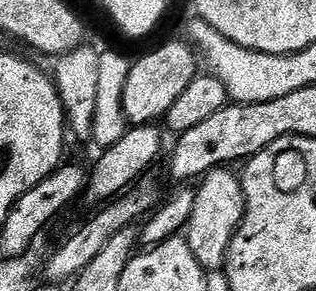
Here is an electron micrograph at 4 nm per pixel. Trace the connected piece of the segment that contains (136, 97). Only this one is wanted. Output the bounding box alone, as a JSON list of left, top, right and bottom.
[122,40,200,125]

